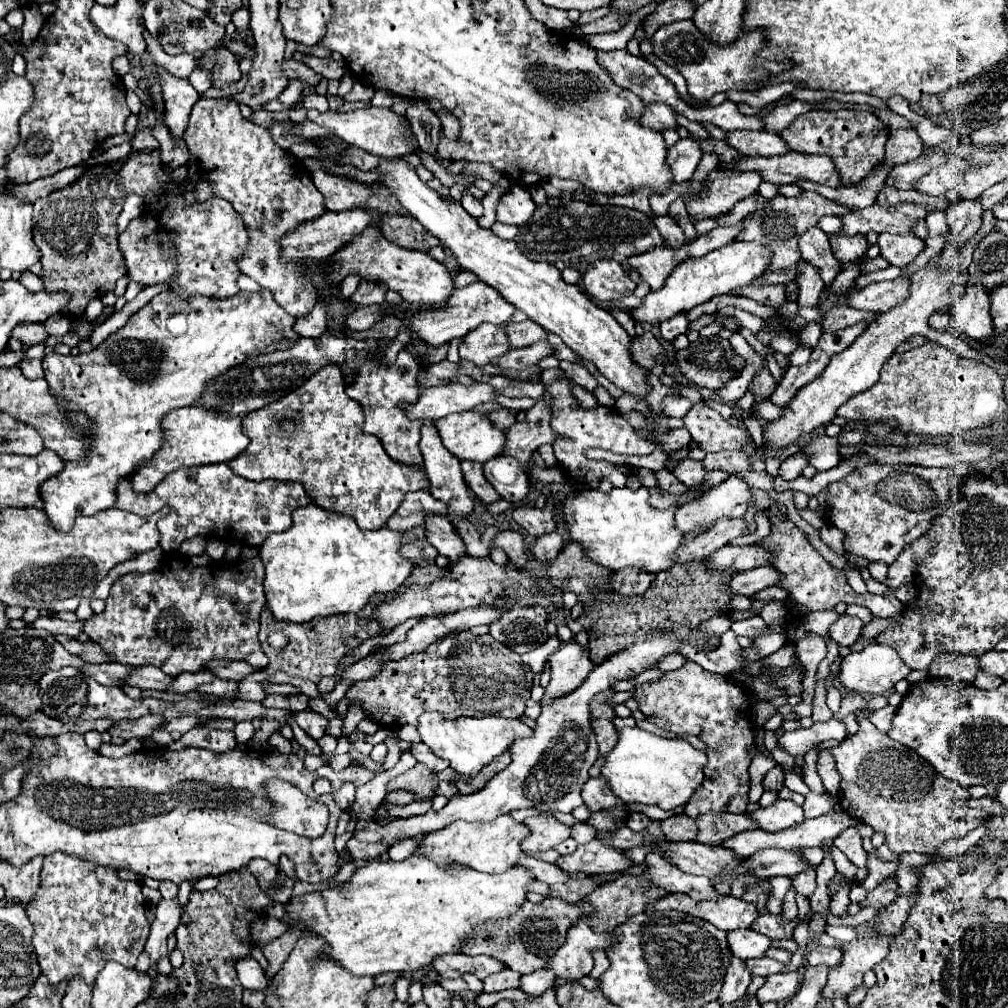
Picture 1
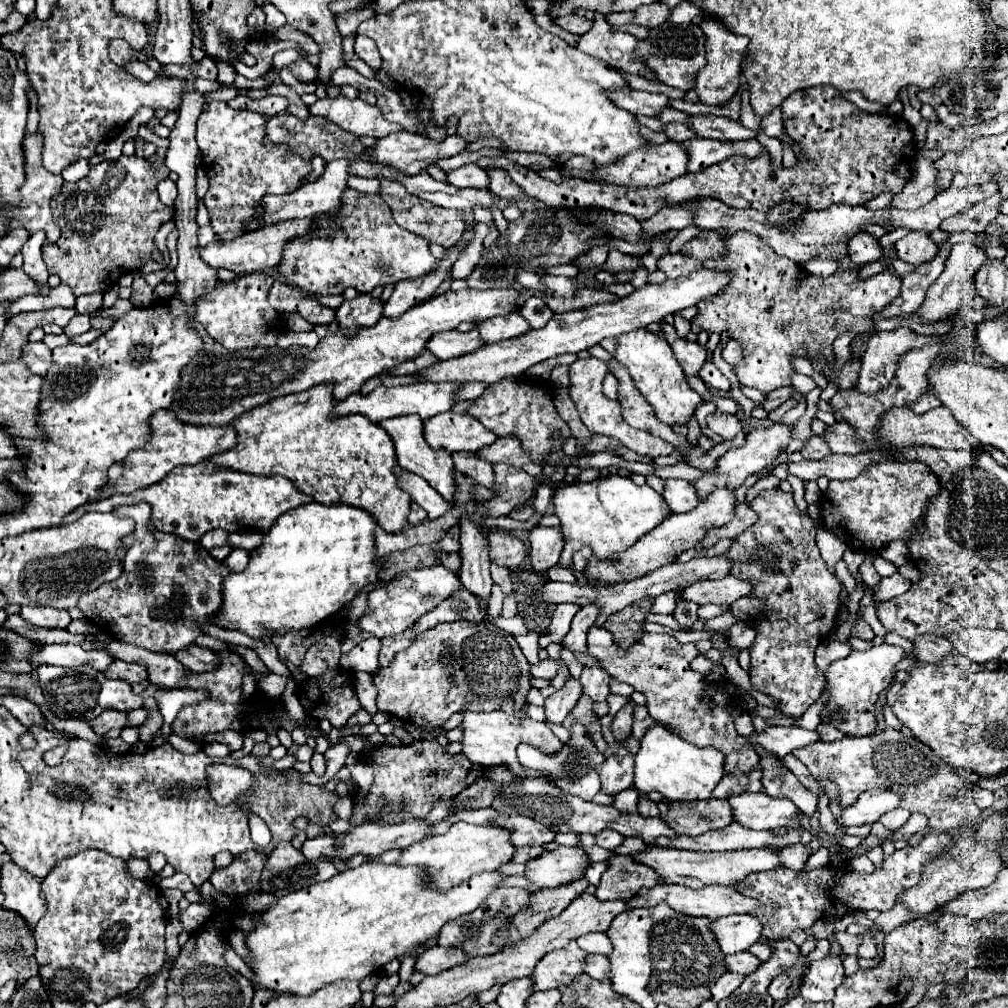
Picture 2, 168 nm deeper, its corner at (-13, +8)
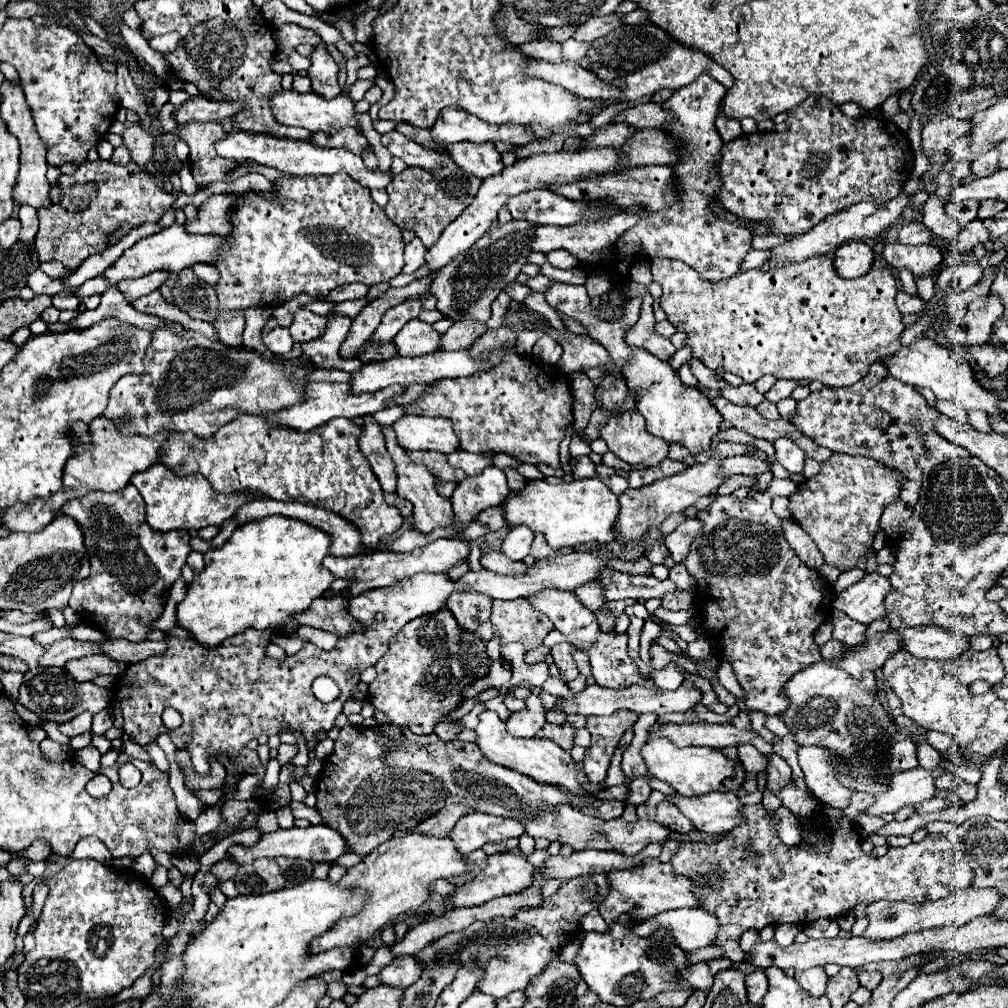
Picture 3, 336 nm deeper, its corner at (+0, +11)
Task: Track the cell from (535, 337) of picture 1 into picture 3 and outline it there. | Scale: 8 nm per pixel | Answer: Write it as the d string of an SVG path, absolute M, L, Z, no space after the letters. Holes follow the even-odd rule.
M461 320L455 322L445 334L441 334L439 340L439 350L461 350L461 348L469 348L477 336L481 336L487 330L485 324L477 324L473 320Z

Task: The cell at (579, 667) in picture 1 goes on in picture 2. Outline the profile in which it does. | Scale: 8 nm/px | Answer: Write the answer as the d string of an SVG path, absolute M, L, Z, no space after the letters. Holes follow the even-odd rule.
M568 677L562 689L558 689L554 695L546 699L546 719L552 723L562 723L566 715L574 709L578 699L582 697L582 683L576 677Z

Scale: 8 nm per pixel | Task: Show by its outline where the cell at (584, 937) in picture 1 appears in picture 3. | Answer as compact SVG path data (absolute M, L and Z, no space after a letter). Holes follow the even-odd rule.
M493 918L489 922L475 922L461 932L445 934L443 938L429 942L417 952L415 958L423 968L427 968L429 964L449 962L469 968L473 962L477 962L483 968L477 990L493 998L503 998L509 992L525 990L531 976L537 976L553 960L553 950L541 934L521 926L521 922L515 922L515 918Z

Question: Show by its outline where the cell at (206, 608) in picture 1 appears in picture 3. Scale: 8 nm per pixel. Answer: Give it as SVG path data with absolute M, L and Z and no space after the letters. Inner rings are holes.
M127 484L121 492L89 492L83 498L75 498L63 504L61 512L77 522L83 532L85 548L89 552L91 576L77 582L73 586L73 596L69 606L81 616L83 622L99 628L109 638L125 638L131 642L143 642L147 634L147 622L155 620L163 612L163 592L169 584L173 584L181 576L181 566L191 552L189 532L187 530L171 530L157 532L149 528L145 520L145 502L137 488Z

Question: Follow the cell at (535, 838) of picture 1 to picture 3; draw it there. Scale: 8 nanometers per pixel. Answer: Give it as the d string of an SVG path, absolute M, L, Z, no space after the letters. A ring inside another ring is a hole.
M471 812L463 816L449 832L449 838L455 842L455 848L461 854L469 854L481 848L485 842L501 842L507 838L519 838L519 836L523 836L521 822L483 814L483 812Z

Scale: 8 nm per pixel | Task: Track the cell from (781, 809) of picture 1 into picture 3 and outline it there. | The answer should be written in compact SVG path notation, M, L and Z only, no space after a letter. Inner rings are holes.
M713 792L697 798L685 798L681 794L667 796L677 808L681 808L683 816L687 816L695 830L707 834L731 832L737 824L741 824L741 802L735 792Z

